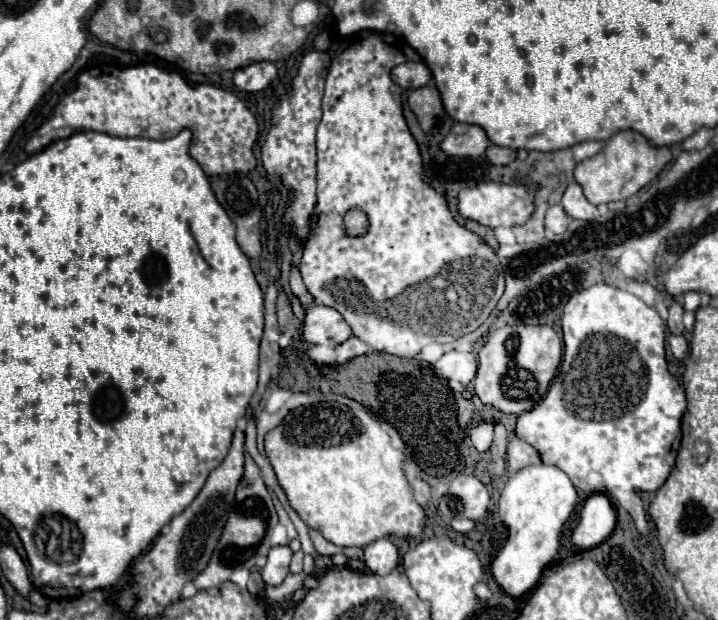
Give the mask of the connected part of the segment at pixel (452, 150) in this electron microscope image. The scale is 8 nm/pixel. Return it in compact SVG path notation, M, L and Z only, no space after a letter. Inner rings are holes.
M454 123L450 133L442 141L442 151L452 157L480 157L484 155L488 145L490 141L482 127Z

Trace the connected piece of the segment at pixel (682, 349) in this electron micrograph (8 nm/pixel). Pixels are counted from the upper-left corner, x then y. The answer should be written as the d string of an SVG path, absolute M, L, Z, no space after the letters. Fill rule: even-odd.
M670 335L668 337L668 343L670 343L670 349L672 349L672 353L674 353L676 359L682 359L686 355L688 343L686 343L684 335Z

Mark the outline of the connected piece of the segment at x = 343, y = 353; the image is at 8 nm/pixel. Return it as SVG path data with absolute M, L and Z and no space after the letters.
M350 337L348 341L344 341L344 343L340 343L340 345L336 347L336 359L334 359L332 365L344 365L344 363L348 363L350 359L360 357L360 355L366 355L366 353L370 353L370 351L372 351L372 347L368 347L368 343L360 341L358 337Z

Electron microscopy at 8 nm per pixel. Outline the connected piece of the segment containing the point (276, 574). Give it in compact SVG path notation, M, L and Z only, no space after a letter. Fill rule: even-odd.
M288 545L272 547L268 553L268 561L262 569L264 583L266 585L280 585L284 581L284 577L288 575L290 559L292 559L292 549Z

